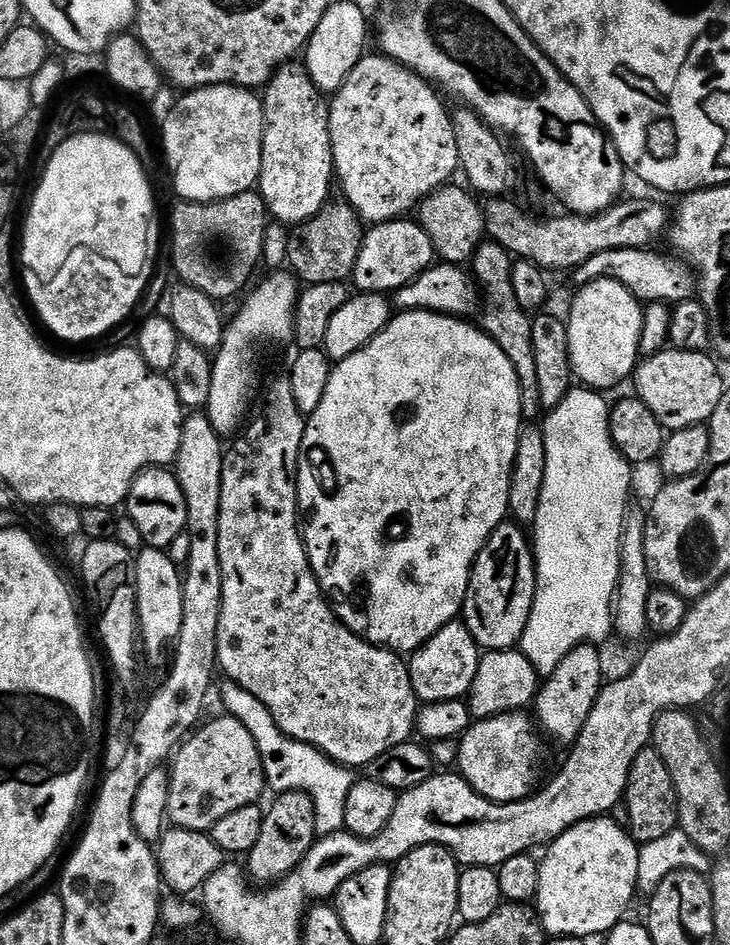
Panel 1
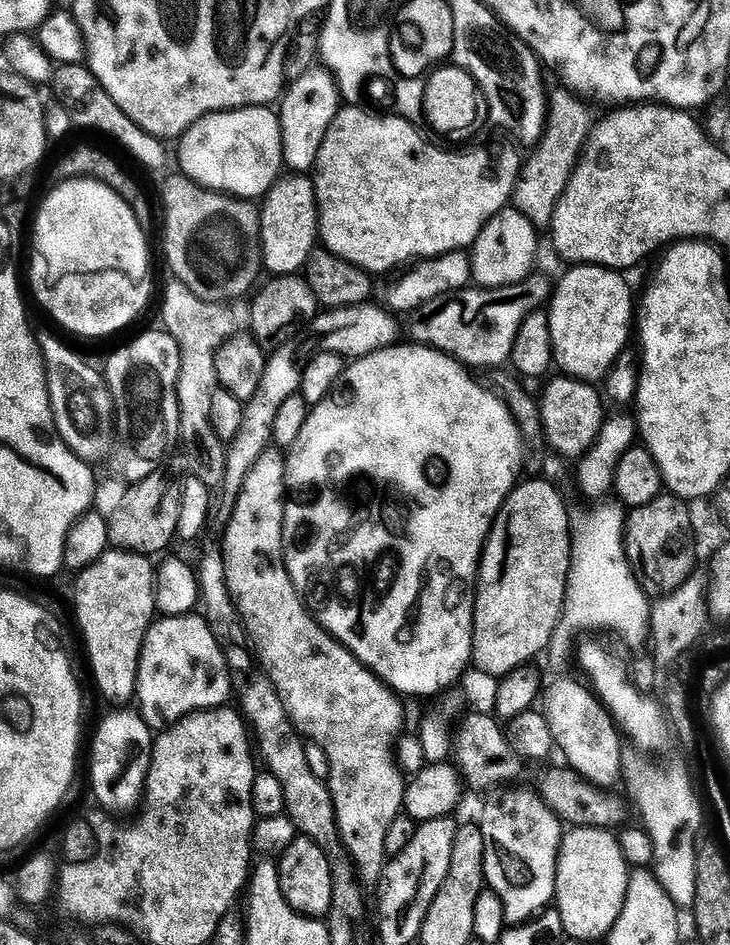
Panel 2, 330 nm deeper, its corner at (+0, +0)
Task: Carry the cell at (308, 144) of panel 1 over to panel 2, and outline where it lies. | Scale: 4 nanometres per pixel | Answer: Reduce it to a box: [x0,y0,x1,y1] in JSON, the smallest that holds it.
[260,174,320,276]

